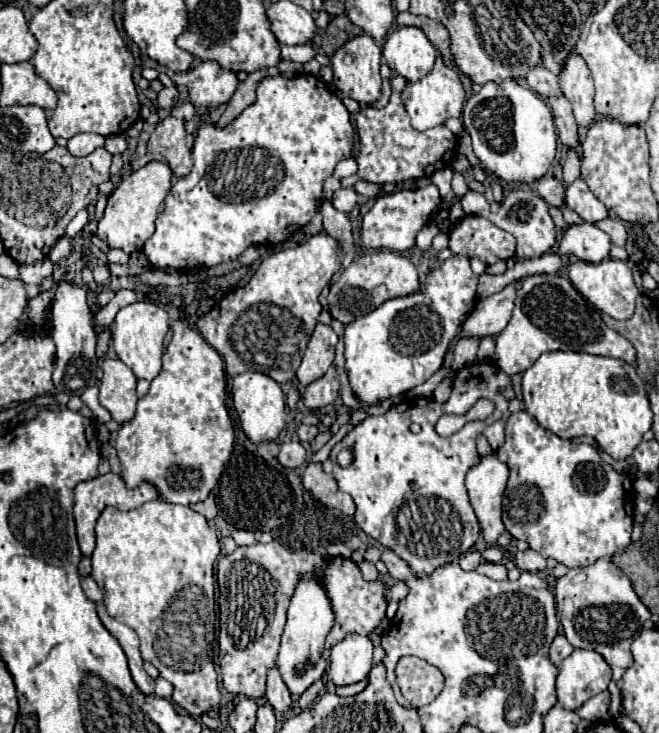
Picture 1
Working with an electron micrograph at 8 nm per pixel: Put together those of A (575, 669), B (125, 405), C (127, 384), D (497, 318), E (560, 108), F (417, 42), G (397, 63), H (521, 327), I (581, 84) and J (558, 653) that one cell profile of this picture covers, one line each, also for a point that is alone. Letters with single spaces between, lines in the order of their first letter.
A
B C
D
E
F G
H
I
J

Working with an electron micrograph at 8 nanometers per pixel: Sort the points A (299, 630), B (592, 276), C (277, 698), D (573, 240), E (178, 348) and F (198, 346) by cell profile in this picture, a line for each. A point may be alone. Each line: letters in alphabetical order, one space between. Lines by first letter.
A
B
C
D
E F

